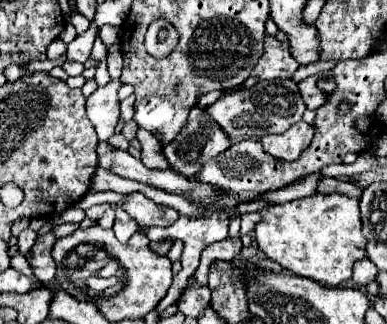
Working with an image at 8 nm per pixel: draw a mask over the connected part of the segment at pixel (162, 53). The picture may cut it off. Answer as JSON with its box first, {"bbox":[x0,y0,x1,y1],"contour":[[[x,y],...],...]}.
{"bbox":[144,20,178,58],"contour":[[[154,20],[148,26],[144,46],[154,58],[166,58],[178,44],[178,32],[168,20]]]}

